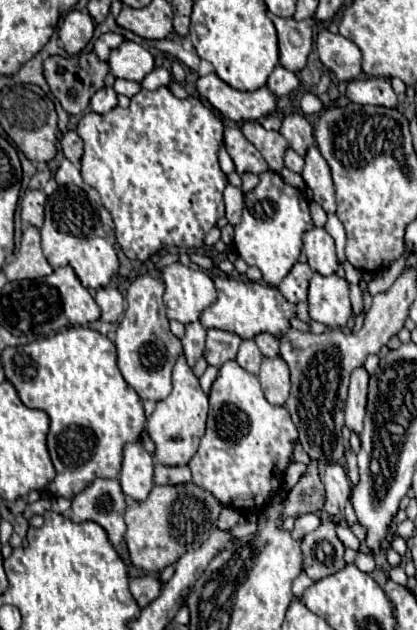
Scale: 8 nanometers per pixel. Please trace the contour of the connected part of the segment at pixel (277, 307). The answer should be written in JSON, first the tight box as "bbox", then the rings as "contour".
{"bbox":[200,276,294,338],"contour":[[[214,276],[212,278],[218,298],[212,306],[208,306],[200,314],[200,324],[204,328],[218,328],[238,334],[240,338],[254,338],[260,332],[268,332],[272,336],[284,336],[290,328],[290,318],[294,316],[294,304],[290,304],[278,288],[258,282],[246,282],[244,278],[234,280],[228,276]]]}

